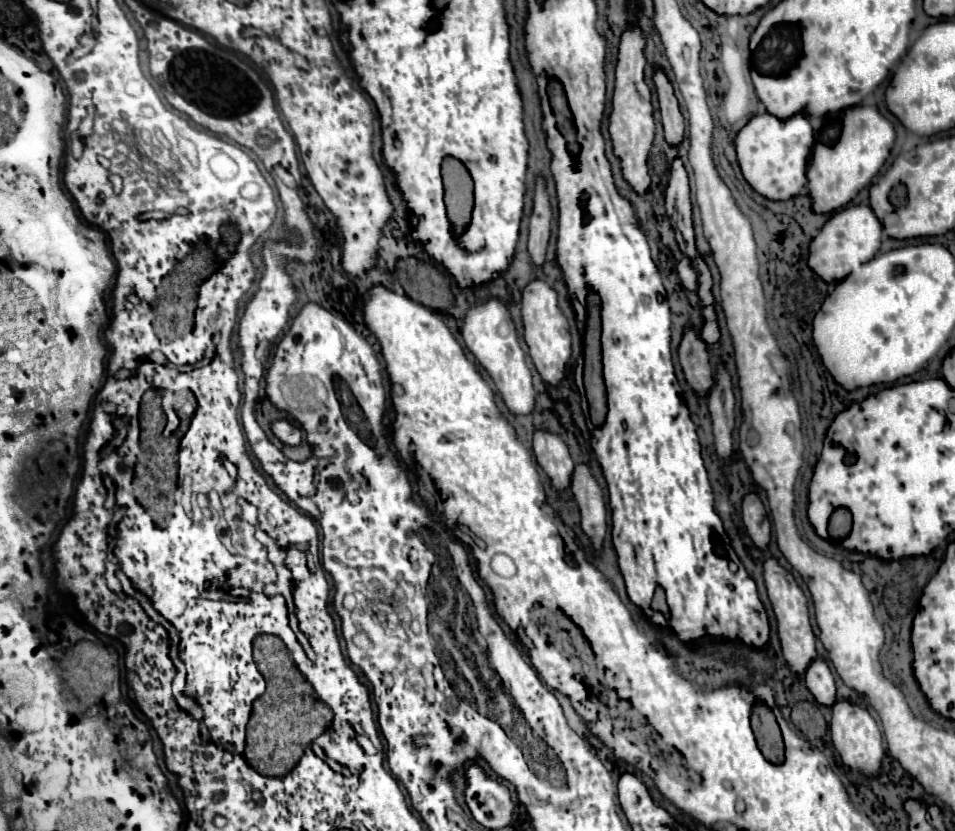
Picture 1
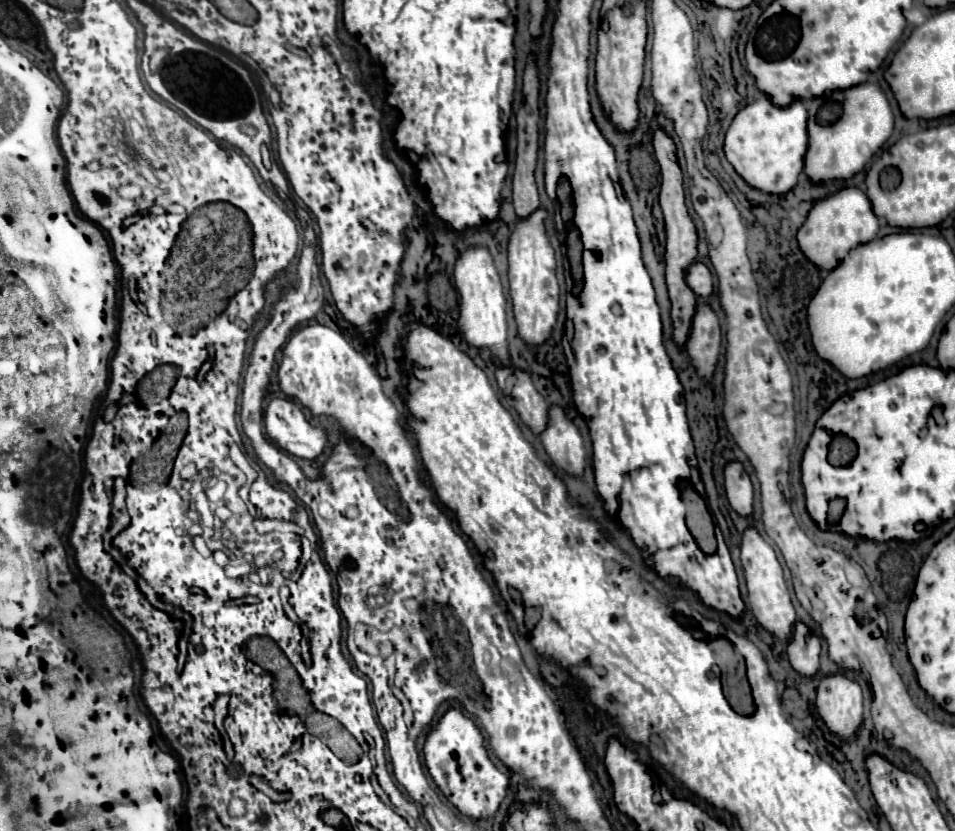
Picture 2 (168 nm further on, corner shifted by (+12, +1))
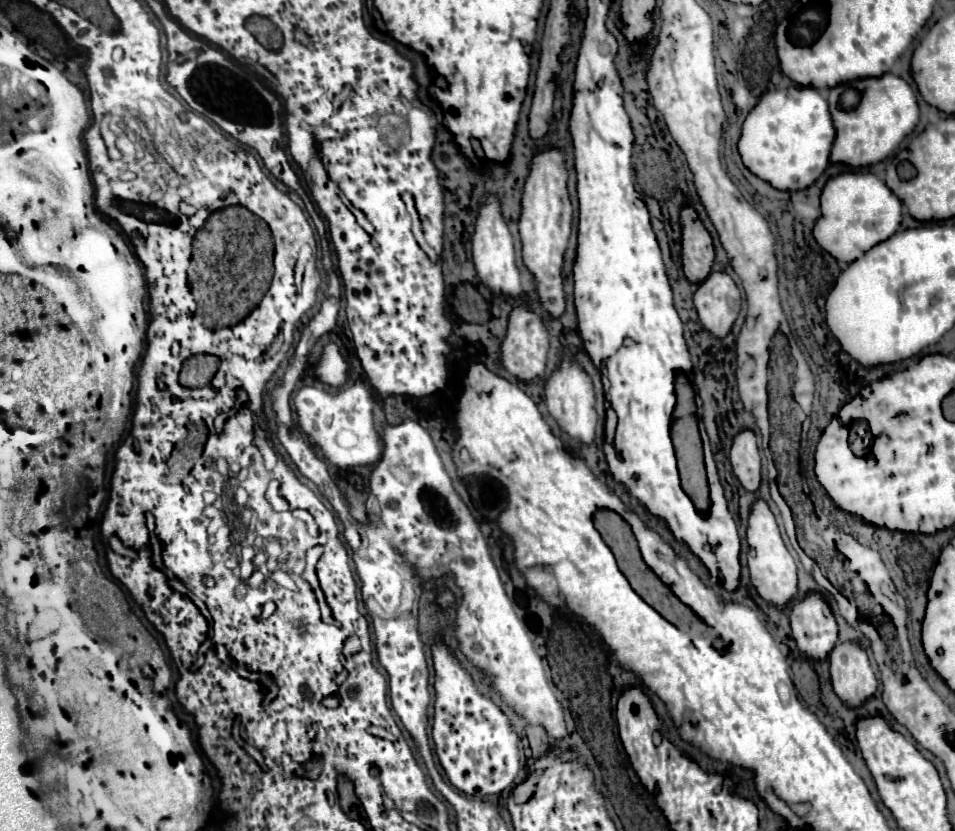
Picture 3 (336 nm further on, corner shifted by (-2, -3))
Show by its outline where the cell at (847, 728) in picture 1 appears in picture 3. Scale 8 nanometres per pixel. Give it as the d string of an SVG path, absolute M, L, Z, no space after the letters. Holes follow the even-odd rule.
M838 643L828 657L832 687L844 705L864 705L878 689L868 655L856 643Z

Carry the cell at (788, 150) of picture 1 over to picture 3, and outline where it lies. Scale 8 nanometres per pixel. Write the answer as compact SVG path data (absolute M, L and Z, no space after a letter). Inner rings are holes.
M812 87L776 89L766 93L746 117L738 151L742 163L774 189L798 191L810 187L828 167L834 135L828 103L820 91Z

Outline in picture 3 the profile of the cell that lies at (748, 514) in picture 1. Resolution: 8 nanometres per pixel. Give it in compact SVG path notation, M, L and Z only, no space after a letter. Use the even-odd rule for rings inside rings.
M742 431L736 435L730 451L730 463L742 487L750 493L756 493L760 489L760 455L752 431Z

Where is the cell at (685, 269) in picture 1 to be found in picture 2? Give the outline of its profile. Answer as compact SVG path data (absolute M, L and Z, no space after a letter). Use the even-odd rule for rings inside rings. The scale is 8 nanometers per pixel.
M696 261L694 265L690 265L690 273L686 275L686 283L690 285L690 289L694 289L694 293L698 297L710 297L714 293L714 281L712 281L712 273L708 271L708 267L700 261Z

